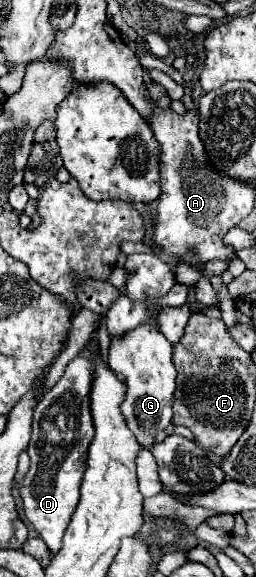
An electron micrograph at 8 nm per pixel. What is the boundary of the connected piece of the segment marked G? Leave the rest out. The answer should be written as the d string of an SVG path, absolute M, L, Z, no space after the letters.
M140 324L126 332L124 336L110 338L108 366L124 378L128 390L122 404L128 428L142 446L148 446L152 438L166 430L172 418L172 400L176 388L176 368L172 364L172 344L150 324Z

